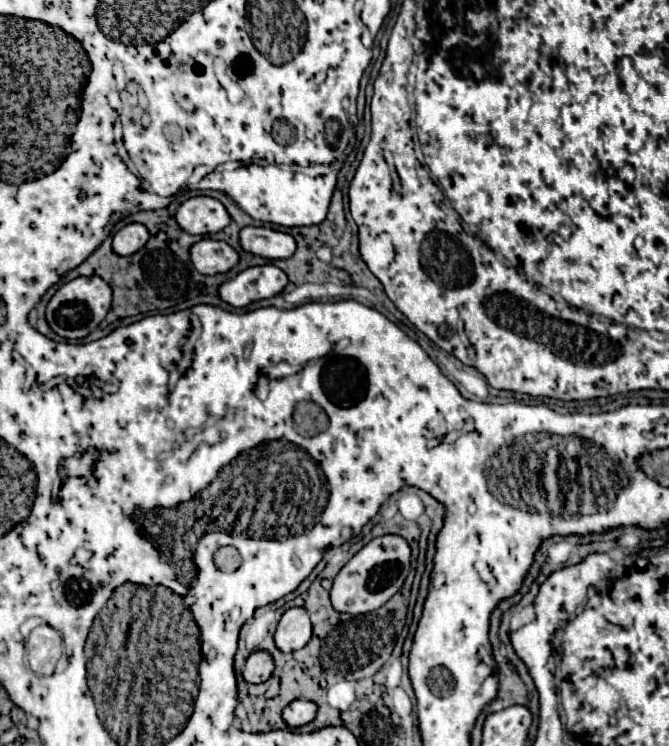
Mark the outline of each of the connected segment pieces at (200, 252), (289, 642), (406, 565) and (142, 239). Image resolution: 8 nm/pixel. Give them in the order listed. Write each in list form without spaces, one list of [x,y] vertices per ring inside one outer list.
[[[199,240],[191,248],[191,262],[201,274],[221,274],[239,262],[239,254],[221,240]]]
[[[289,608],[279,620],[275,632],[275,644],[281,652],[293,652],[303,648],[313,636],[313,624],[305,608]]]
[[[387,534],[373,538],[367,546],[363,546],[337,574],[331,588],[331,600],[335,610],[347,614],[365,614],[381,608],[405,582],[411,570],[411,546],[405,538],[397,534]]]
[[[127,224],[113,238],[113,250],[119,256],[131,256],[141,250],[149,240],[149,230],[143,224]]]

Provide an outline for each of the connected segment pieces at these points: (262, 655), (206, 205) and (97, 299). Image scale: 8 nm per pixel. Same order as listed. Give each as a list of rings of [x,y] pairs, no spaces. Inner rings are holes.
[[[257,650],[247,658],[245,668],[243,668],[243,678],[251,684],[261,684],[271,676],[273,668],[275,668],[273,656],[265,650]]]
[[[195,196],[185,200],[175,218],[177,224],[189,234],[213,234],[229,224],[225,206],[211,196]]]
[[[79,276],[63,284],[47,304],[47,322],[63,338],[85,338],[93,332],[111,308],[111,286],[99,276]]]

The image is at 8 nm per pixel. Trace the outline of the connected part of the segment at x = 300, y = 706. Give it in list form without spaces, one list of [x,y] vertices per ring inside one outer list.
[[[293,700],[285,710],[283,710],[283,720],[287,722],[287,726],[297,728],[297,726],[305,726],[309,724],[317,714],[317,704],[313,700]]]

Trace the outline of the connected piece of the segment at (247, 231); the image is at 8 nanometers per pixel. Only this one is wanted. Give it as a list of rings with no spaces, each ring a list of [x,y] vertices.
[[[247,226],[241,230],[241,246],[247,252],[259,254],[263,258],[269,260],[277,260],[277,258],[289,258],[295,254],[295,238],[291,234],[273,230],[273,228],[265,228],[265,226]]]

